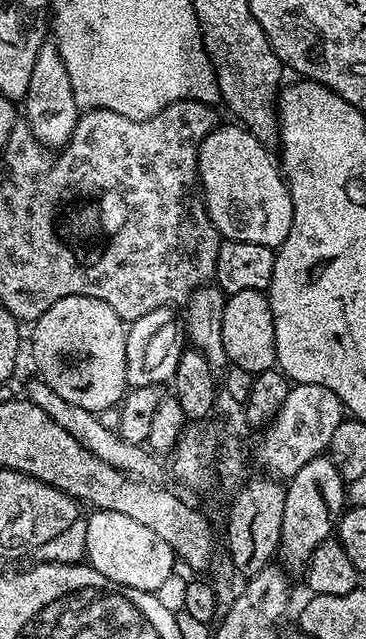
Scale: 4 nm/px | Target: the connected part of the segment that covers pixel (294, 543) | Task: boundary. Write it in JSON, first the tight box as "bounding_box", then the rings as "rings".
{"bounding_box":[278,454,345,568],"rings":[[[326,454],[318,455],[313,461],[301,465],[297,473],[286,484],[285,517],[281,517],[281,535],[278,554],[283,555],[282,566],[306,568],[313,549],[326,539],[332,538],[337,520],[345,510],[345,484],[333,461]]]}

